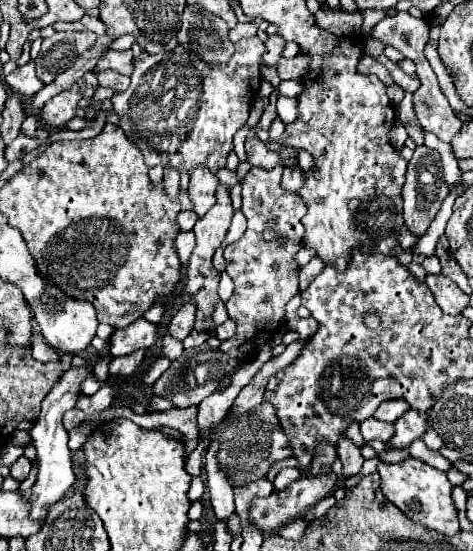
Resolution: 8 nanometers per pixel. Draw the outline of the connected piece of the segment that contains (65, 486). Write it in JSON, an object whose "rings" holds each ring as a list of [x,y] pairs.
{"rings":[[[109,347],[99,353],[99,357],[95,357],[93,361],[87,363],[87,367],[83,369],[69,369],[63,379],[51,389],[51,393],[45,397],[43,405],[41,405],[41,413],[39,413],[39,419],[35,421],[33,429],[29,431],[29,435],[33,437],[33,445],[37,449],[37,465],[39,465],[39,473],[37,473],[37,481],[33,485],[33,495],[31,495],[31,511],[30,516],[47,516],[49,507],[53,503],[57,503],[59,499],[63,499],[71,489],[73,489],[73,483],[75,483],[75,473],[73,473],[73,459],[71,459],[71,453],[67,449],[67,441],[69,441],[69,435],[67,431],[63,429],[63,413],[67,409],[73,409],[75,407],[75,401],[79,397],[79,389],[81,389],[81,383],[85,379],[85,375],[89,373],[89,369],[95,367],[97,359],[101,359],[103,355],[109,353]]]}

